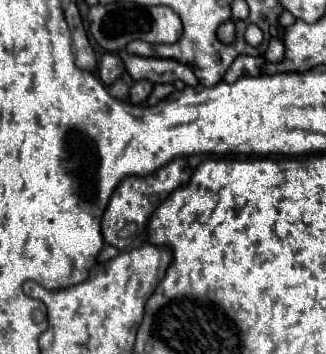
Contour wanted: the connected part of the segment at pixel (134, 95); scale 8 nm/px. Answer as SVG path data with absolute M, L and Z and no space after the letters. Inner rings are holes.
M138 81L138 83L134 83L134 85L130 87L130 97L128 97L128 101L134 103L134 105L144 103L146 97L150 95L152 87L154 87L154 85L152 85L150 81Z

